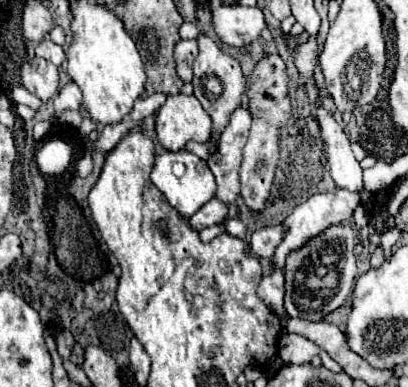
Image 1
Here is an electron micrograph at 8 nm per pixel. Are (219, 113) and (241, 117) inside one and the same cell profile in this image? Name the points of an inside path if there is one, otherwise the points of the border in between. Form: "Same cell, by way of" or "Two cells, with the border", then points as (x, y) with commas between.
Two cells, with the border (219, 140), (221, 133), (229, 124), (231, 113), (241, 104)

